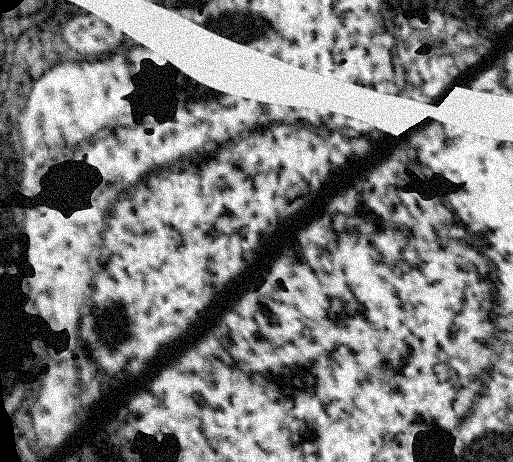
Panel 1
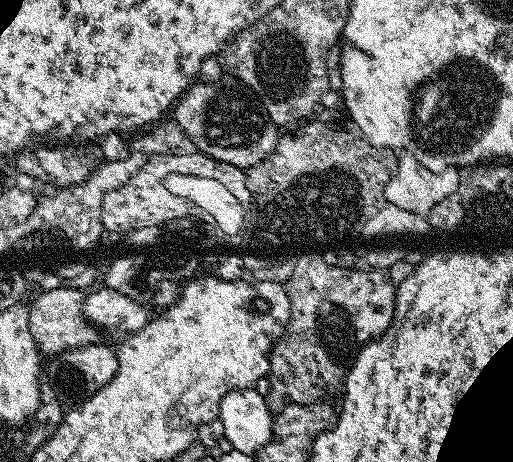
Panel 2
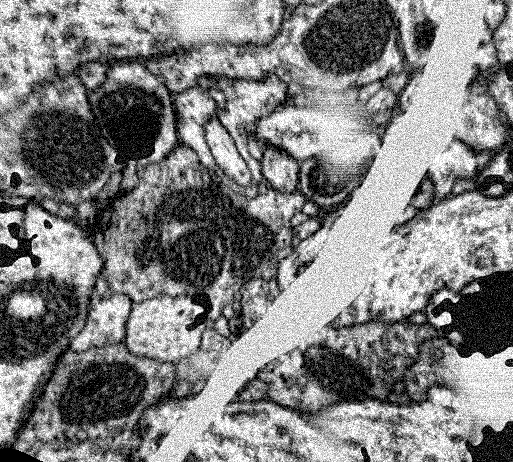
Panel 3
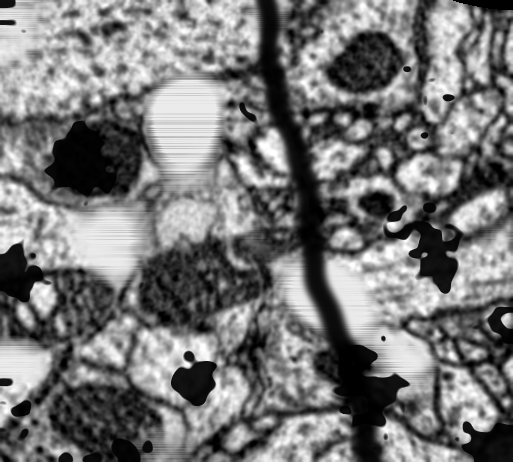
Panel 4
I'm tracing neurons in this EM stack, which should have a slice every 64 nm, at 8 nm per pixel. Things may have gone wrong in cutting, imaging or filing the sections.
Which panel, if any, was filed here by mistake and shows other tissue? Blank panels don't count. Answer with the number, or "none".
1

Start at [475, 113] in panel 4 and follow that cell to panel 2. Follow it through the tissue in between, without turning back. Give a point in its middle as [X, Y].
[57, 324]

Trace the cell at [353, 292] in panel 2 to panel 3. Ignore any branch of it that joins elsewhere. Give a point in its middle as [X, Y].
[311, 364]

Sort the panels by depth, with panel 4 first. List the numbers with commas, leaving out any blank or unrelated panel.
4, 3, 2

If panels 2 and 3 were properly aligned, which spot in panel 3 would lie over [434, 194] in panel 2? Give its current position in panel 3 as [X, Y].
[99, 336]

